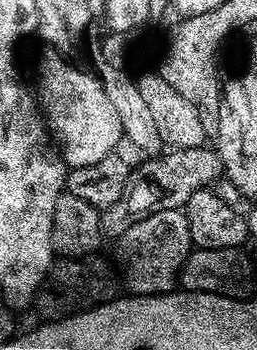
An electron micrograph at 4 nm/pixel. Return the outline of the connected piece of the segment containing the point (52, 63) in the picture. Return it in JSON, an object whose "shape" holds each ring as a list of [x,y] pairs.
{"shape":[[[51,48],[44,49],[42,54],[42,59],[38,62],[38,90],[36,86],[36,98],[40,103],[41,113],[44,115],[45,125],[48,127],[49,133],[52,135],[53,141],[56,143],[56,149],[65,165],[67,167],[73,168],[76,166],[83,166],[84,164],[96,164],[96,160],[104,160],[104,156],[114,153],[114,146],[117,144],[118,139],[123,137],[120,119],[116,116],[115,107],[112,105],[111,101],[108,100],[107,93],[104,92],[104,88],[100,83],[99,79],[95,77],[93,73],[90,74],[86,70],[81,70],[78,66],[73,66],[70,62],[65,62],[63,55],[59,51]]]}

